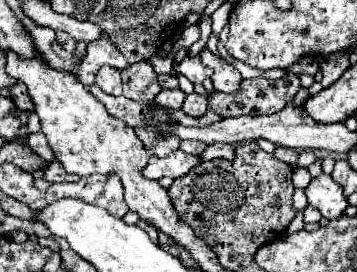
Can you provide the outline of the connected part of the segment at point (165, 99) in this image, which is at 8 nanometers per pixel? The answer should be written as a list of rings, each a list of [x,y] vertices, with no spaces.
[[[161,89],[161,93],[155,97],[157,105],[171,109],[181,109],[183,101],[185,101],[185,93],[181,89]]]

